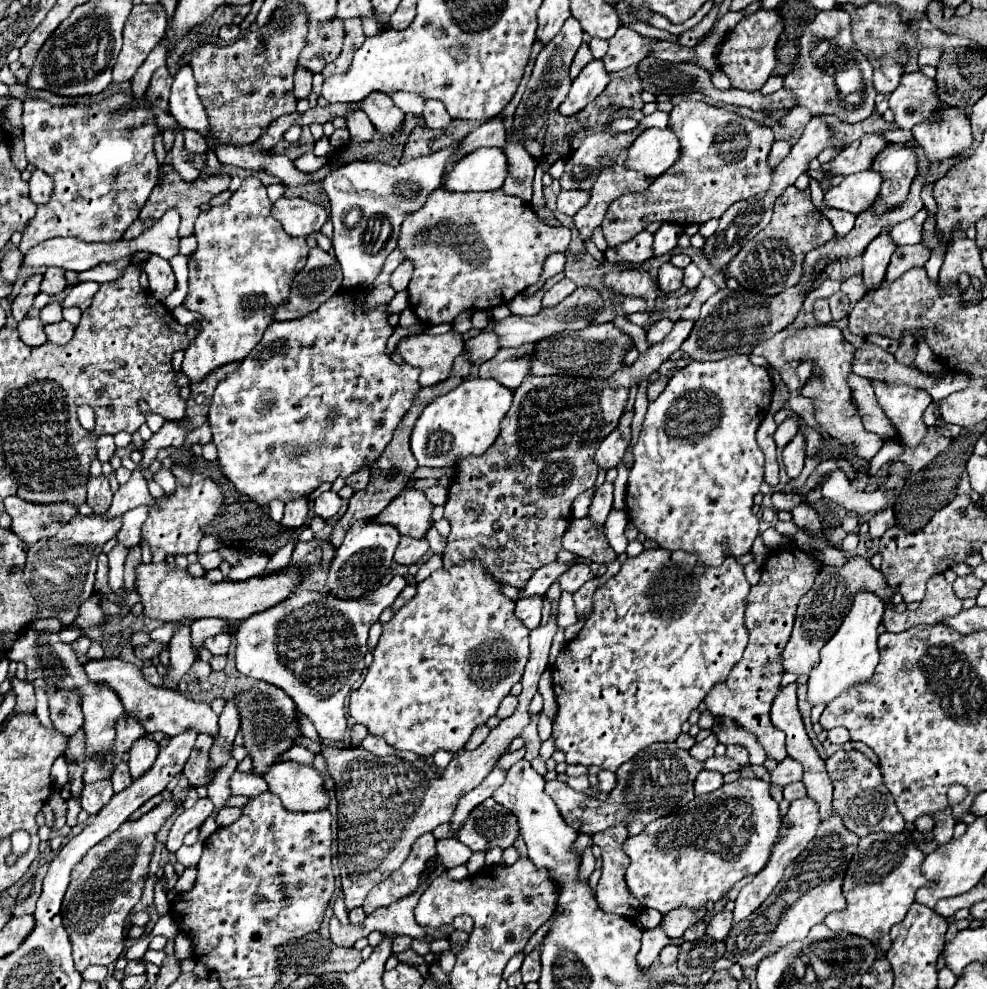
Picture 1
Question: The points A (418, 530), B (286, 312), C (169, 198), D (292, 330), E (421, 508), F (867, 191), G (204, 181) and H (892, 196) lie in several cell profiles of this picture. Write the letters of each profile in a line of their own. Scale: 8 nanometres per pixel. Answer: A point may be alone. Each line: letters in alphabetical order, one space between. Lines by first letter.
A E
B
C G
D
F
H

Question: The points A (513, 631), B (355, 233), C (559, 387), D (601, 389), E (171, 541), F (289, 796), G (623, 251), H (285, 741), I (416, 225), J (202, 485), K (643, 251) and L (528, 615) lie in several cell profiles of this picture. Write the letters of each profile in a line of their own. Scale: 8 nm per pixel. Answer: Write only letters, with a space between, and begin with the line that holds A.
A
B
C D
E J
F
G K
H
I
L

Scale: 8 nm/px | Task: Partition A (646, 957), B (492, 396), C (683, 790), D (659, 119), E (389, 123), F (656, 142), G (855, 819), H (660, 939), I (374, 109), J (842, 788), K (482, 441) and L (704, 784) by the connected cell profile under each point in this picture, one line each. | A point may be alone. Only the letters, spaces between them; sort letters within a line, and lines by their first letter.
A H
B K
C
D
E I
F
G J
L

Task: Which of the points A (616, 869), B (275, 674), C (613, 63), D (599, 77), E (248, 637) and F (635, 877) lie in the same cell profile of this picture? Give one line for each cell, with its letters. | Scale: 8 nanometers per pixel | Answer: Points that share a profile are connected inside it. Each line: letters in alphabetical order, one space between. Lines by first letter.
A
B E
C
D
F

